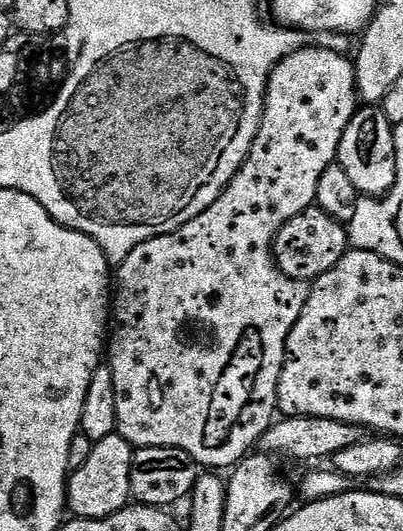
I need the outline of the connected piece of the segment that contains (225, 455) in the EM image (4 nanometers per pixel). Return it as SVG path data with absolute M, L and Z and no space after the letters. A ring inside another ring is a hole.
M309 45L302 48L300 51L290 53L280 64L272 70L272 74L268 77L268 92L264 98L264 119L260 122L258 133L254 137L254 145L250 149L250 153L246 157L246 161L240 167L240 171L230 181L228 188L218 196L214 201L214 205L210 205L202 213L198 213L198 217L194 217L186 225L182 225L177 231L171 231L169 235L159 235L154 237L148 243L138 245L126 257L126 261L122 261L114 271L114 328L110 333L110 344L108 347L108 363L112 368L112 376L114 377L114 393L116 394L116 404L118 405L118 421L116 422L116 430L127 443L131 443L133 448L139 449L142 447L177 447L186 453L190 453L190 457L194 457L196 462L204 469L220 469L216 467L228 467L227 469L235 468L236 464L241 459L245 458L259 444L260 438L268 431L267 425L254 425L252 431L244 429L238 431L238 435L230 437L230 443L222 449L208 449L202 443L202 433L204 433L204 379L144 379L142 377L142 367L140 367L140 343L144 339L152 339L154 347L158 345L158 349L164 345L172 345L176 359L180 367L202 367L202 373L212 373L212 363L218 359L218 363L224 363L224 359L228 363L236 363L236 367L248 367L250 357L254 357L256 361L260 361L260 365L264 365L264 379L260 379L258 387L256 387L256 405L252 405L252 409L262 409L260 415L256 415L258 419L262 419L264 413L264 421L274 421L278 415L278 385L280 384L280 374L284 368L284 360L288 354L288 338L294 329L294 325L298 321L298 317L302 317L302 309L308 300L310 290L309 284L302 279L291 279L288 274L280 269L276 264L274 254L274 244L276 242L276 234L282 229L282 225L286 225L286 221L290 221L298 213L302 213L306 208L313 206L316 202L316 194L318 193L318 181L322 181L322 173L326 173L326 169L332 163L337 162L340 154L340 142L342 141L342 133L346 133L346 125L350 125L352 118L356 116L358 110L358 92L356 89L356 68L353 60L347 54L339 51L330 51L327 47L319 45ZM187 323L197 323L200 327L205 327L208 330L208 335L212 338L212 343L183 343L184 326Z

